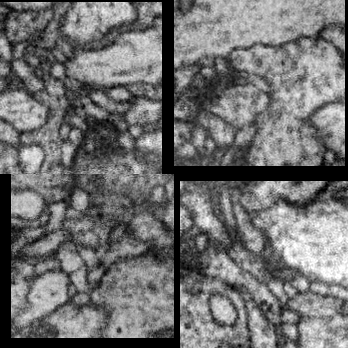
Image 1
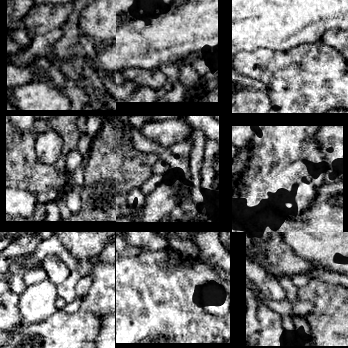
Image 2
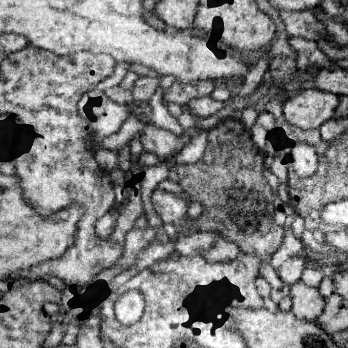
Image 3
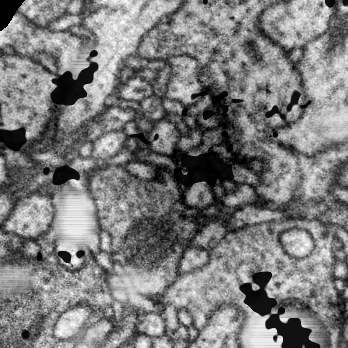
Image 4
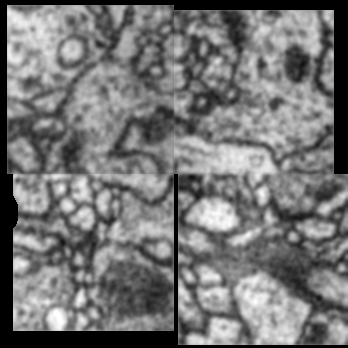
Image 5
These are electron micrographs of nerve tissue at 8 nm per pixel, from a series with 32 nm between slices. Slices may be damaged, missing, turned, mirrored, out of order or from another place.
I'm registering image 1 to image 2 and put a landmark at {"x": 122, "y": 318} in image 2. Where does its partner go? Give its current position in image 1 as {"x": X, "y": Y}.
{"x": 136, "y": 313}

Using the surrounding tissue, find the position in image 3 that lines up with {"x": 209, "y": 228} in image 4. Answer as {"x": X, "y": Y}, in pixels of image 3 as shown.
{"x": 184, "y": 238}

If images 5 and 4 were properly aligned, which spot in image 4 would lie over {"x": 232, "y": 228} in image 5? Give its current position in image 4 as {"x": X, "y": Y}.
{"x": 41, "y": 192}

